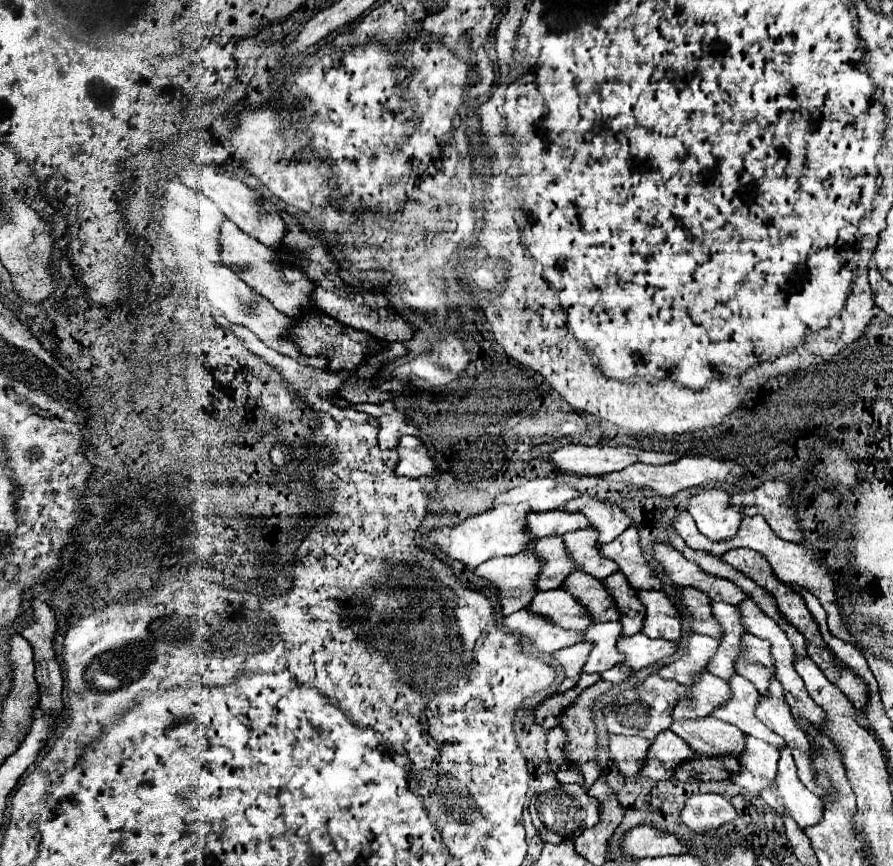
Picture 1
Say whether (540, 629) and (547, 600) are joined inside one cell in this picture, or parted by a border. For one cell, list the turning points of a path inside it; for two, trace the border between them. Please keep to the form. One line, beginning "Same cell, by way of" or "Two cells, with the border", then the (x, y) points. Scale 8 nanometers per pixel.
Two cells, with the border (525, 608), (536, 616), (542, 615), (542, 618), (549, 620), (554, 626), (583, 632)

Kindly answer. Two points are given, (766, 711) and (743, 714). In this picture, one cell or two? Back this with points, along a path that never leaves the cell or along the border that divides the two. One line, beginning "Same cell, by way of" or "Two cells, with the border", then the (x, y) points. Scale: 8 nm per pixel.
Two cells, with the border (760, 694), (760, 696), (758, 696), (757, 706), (754, 708), (754, 714), (770, 730), (773, 730), (778, 736), (781, 736), (785, 740), (786, 747)

